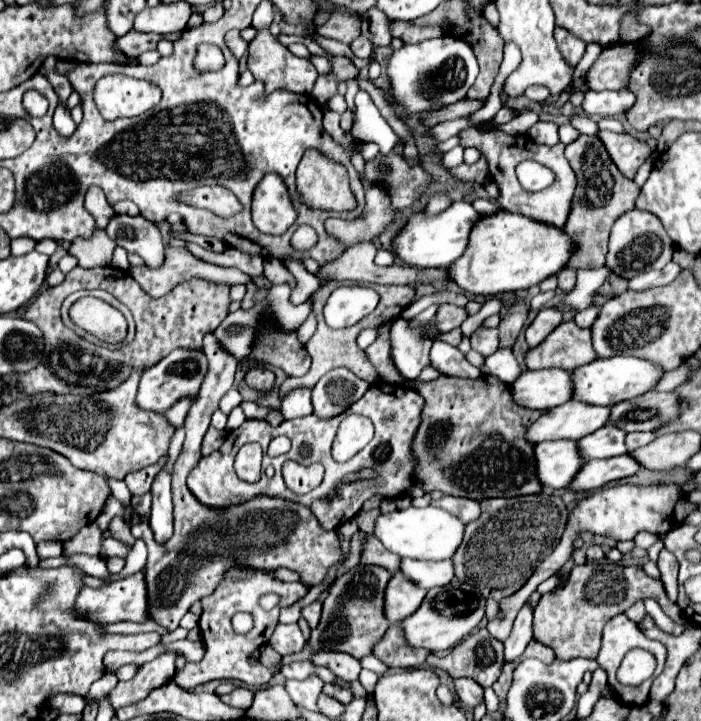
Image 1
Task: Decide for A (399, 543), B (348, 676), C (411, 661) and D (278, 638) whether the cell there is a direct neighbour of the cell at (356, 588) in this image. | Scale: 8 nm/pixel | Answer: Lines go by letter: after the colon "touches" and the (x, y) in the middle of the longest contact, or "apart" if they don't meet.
A: apart
B: touches (335, 651)
C: touches (381, 640)
D: touches (302, 649)

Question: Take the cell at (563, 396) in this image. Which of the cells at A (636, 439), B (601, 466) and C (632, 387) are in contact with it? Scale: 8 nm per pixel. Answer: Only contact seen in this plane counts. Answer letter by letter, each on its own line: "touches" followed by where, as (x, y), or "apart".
A: apart
B: apart
C: touches (573, 383)

